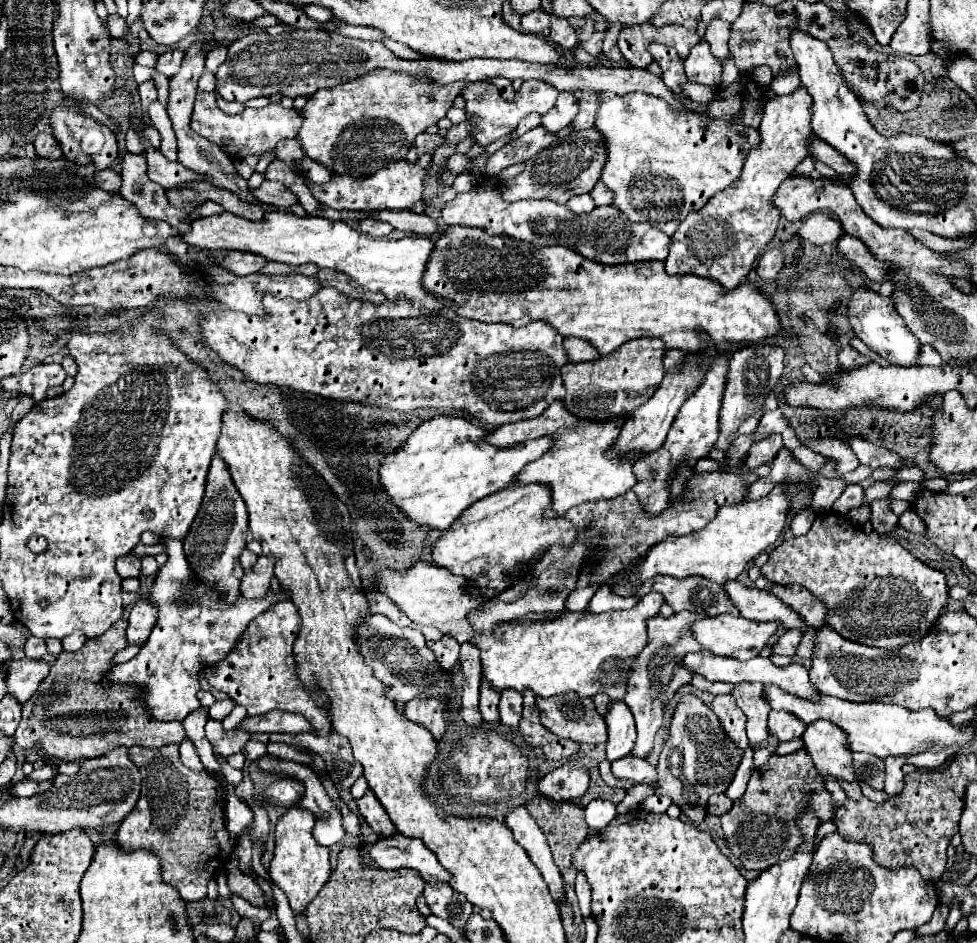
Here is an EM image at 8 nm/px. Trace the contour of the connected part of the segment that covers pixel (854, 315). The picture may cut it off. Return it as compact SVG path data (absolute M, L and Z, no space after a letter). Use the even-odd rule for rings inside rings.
M858 289L848 303L848 321L856 337L860 337L868 349L876 351L894 365L916 365L920 353L920 341L908 331L904 319L896 313L894 301L890 297L880 297L870 289Z

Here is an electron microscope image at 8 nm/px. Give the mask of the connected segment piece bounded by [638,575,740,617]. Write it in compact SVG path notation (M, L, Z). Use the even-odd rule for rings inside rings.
M656 575L656 583L644 583L638 595L648 595L652 591L664 595L664 601L676 611L694 611L702 615L738 615L740 611L730 601L728 593L720 585L712 585L712 581L704 581L700 577L676 579L668 575Z

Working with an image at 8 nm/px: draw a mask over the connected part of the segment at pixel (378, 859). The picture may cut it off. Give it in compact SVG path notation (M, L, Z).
M400 833L362 845L360 855L372 869L412 867L420 871L426 881L450 881L448 871L440 865L438 857L424 845L424 841L410 839Z

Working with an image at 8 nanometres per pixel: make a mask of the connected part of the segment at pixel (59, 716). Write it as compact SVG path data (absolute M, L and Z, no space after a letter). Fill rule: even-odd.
M120 621L104 635L88 639L76 653L62 651L56 659L50 675L40 683L34 697L22 705L22 721L14 733L14 741L22 749L32 749L36 743L56 761L84 761L90 757L102 757L116 747L148 747L160 749L164 745L184 741L184 727L178 721L152 721L136 705L128 701L128 693L122 689L100 689L100 677L106 669L112 669L112 657L124 649L126 623Z

